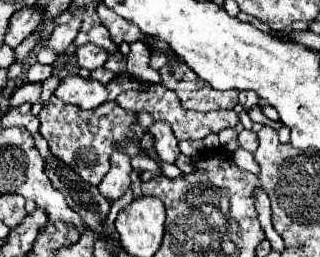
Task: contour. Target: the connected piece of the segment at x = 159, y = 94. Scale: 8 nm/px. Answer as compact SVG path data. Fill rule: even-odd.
M149 85L145 93L137 91L125 91L115 99L117 105L121 105L127 111L147 111L155 121L167 121L173 127L173 135L183 141L183 139L205 139L209 133L219 133L221 129L235 127L239 123L239 117L235 111L211 111L211 113L197 113L197 111L187 111L179 105L179 99L175 93L169 89L163 89L161 85Z

